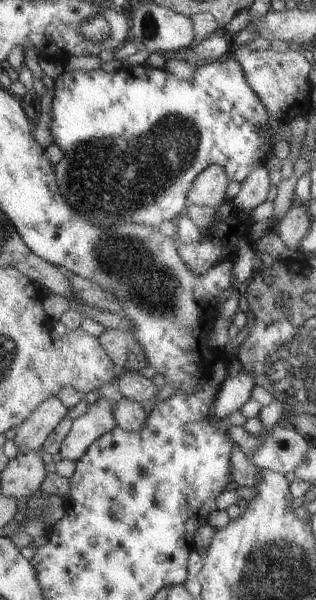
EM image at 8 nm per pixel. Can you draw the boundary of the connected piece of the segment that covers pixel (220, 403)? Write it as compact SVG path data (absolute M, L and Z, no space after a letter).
M243 368L236 377L227 378L227 382L220 388L217 398L215 398L215 406L213 406L213 420L217 418L226 419L228 414L239 411L239 409L251 398L251 392L257 384L255 376L251 372L246 372Z

